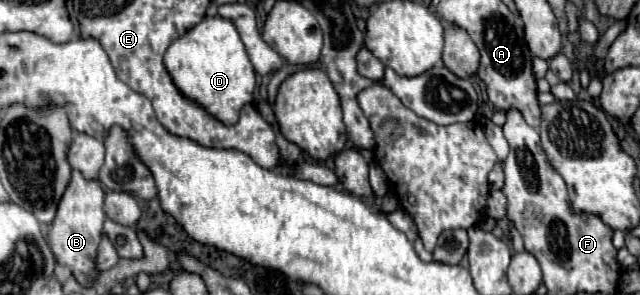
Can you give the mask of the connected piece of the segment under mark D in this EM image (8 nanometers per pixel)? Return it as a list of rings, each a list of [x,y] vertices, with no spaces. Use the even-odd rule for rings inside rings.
[[[207,16],[185,36],[177,38],[165,52],[165,66],[177,88],[181,88],[191,100],[197,100],[197,104],[217,116],[223,124],[235,124],[239,120],[239,110],[253,100],[257,86],[255,70],[235,24],[227,18]]]

